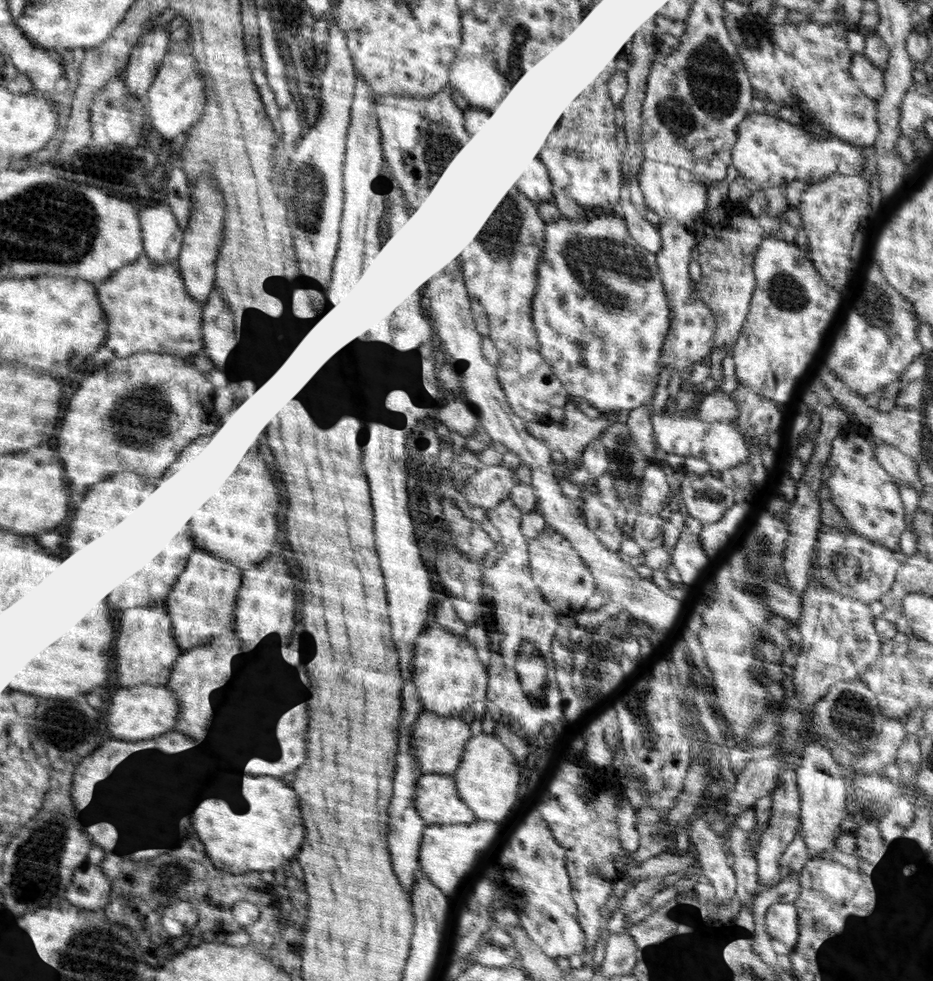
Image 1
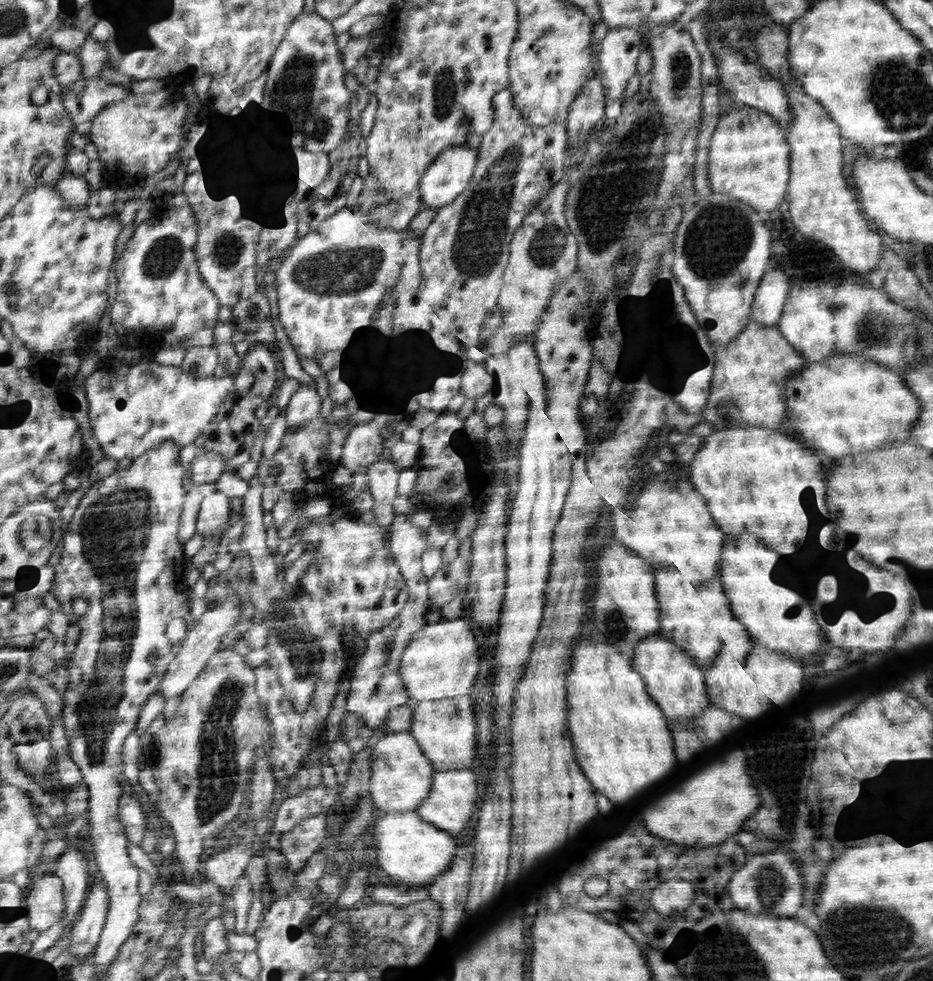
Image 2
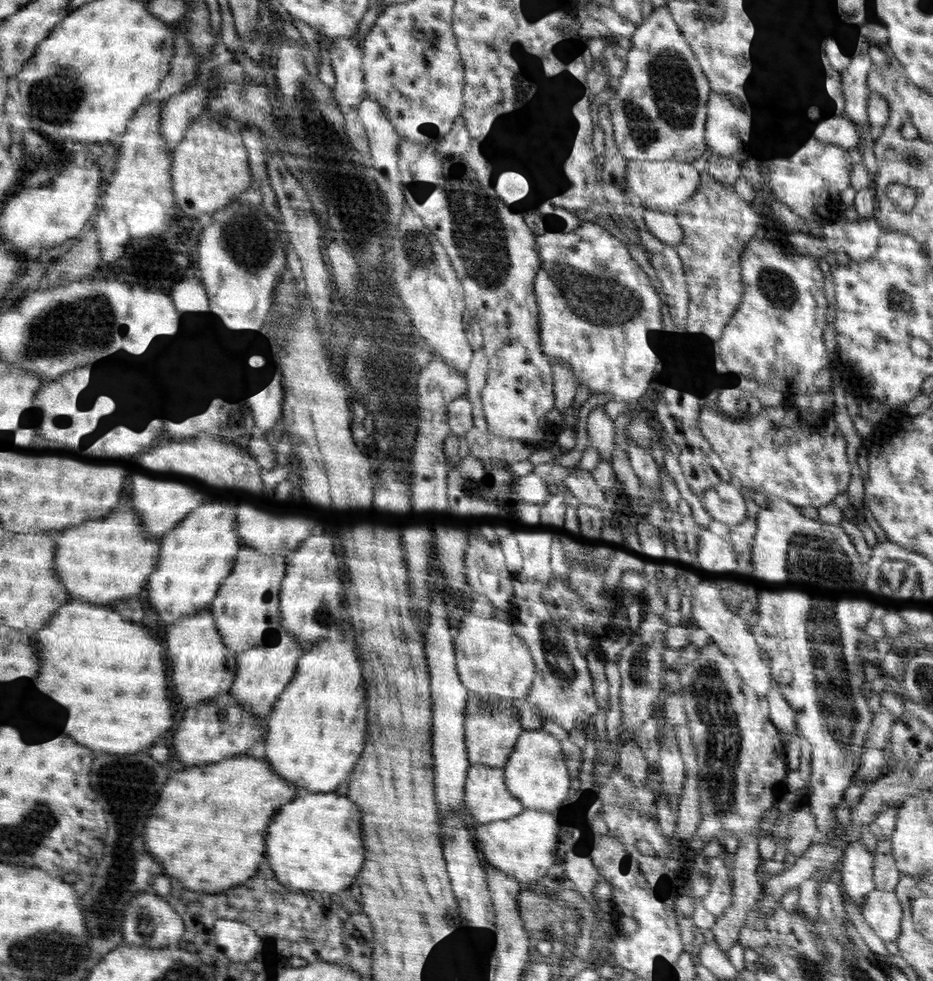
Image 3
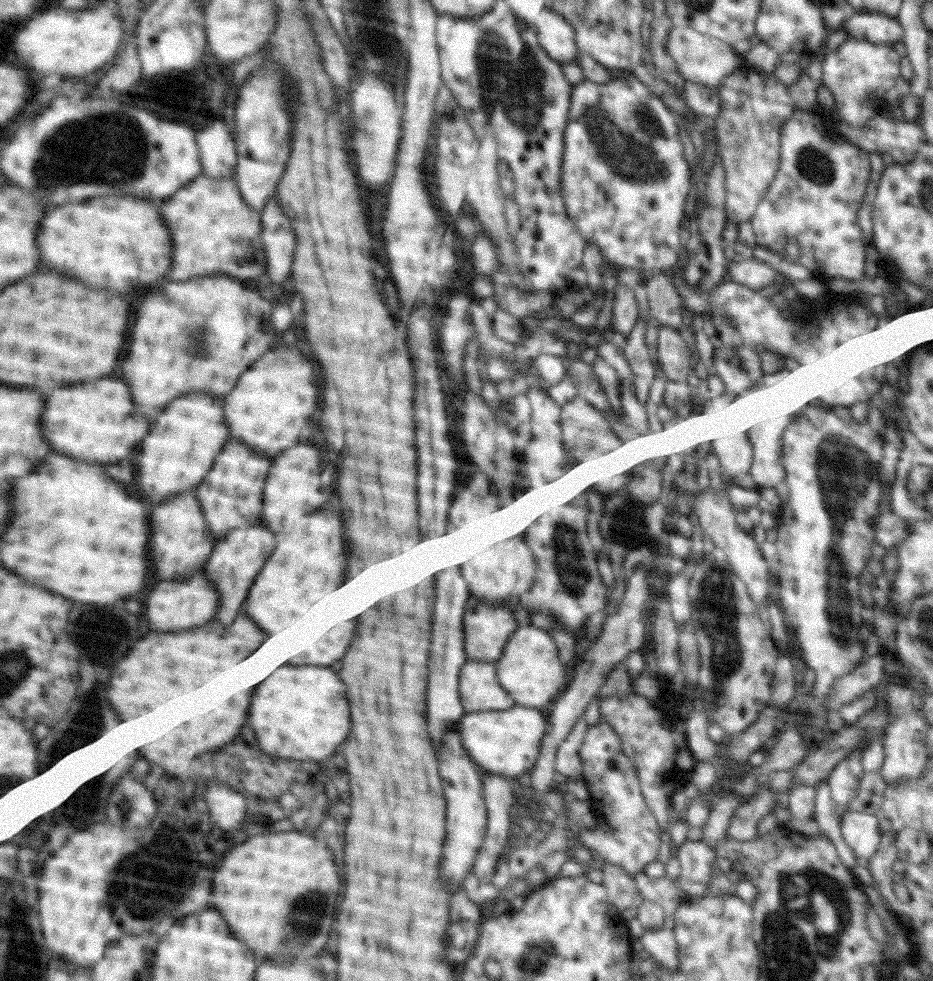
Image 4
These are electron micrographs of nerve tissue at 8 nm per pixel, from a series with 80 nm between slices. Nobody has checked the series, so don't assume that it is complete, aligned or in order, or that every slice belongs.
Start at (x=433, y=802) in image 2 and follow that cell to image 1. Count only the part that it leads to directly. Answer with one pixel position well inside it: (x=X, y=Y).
(x=437, y=802)

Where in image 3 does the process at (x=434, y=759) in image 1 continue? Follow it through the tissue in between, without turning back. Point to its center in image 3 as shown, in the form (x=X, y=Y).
(x=492, y=727)

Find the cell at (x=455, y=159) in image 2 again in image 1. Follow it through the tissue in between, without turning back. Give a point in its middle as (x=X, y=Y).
(x=533, y=178)

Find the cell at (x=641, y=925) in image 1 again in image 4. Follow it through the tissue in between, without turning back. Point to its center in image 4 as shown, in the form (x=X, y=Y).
(x=744, y=827)

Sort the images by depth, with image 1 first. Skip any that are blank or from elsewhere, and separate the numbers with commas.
1, 4, 3, 2

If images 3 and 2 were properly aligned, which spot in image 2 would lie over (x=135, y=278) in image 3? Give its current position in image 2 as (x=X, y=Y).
(x=828, y=281)

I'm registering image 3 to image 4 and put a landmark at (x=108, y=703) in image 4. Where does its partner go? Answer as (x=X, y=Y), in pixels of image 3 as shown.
(x=134, y=854)

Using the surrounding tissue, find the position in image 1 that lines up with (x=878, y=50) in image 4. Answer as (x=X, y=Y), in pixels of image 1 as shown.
(x=856, y=179)

